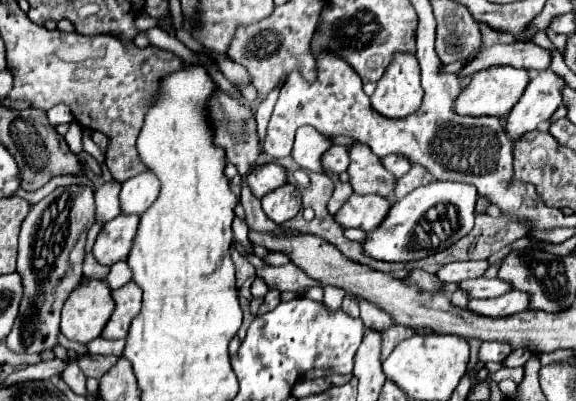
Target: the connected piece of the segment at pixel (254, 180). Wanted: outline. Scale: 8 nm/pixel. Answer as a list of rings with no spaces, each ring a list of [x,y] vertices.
[[[271,162],[271,164],[263,164],[263,166],[257,166],[249,176],[247,176],[247,182],[253,190],[253,194],[257,198],[263,198],[265,194],[277,190],[279,186],[283,186],[287,182],[287,174],[285,174],[285,168]]]

